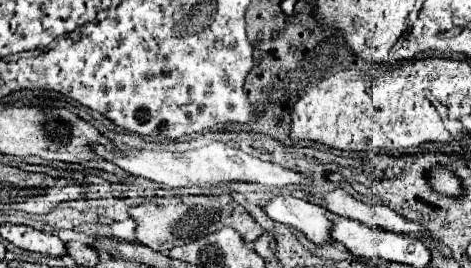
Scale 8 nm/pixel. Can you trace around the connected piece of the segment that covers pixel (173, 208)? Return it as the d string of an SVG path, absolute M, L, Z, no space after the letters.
M224 193L224 195L182 195L182 197L174 197L172 201L168 201L164 205L146 201L138 207L132 207L130 215L138 223L138 227L136 227L138 241L154 251L164 251L164 249L172 249L176 245L190 243L190 241L200 239L202 235L210 235L222 227L232 227L232 229L240 231L242 239L246 243L256 241L262 235L262 227L254 221L254 217L240 203L236 203L228 193Z

